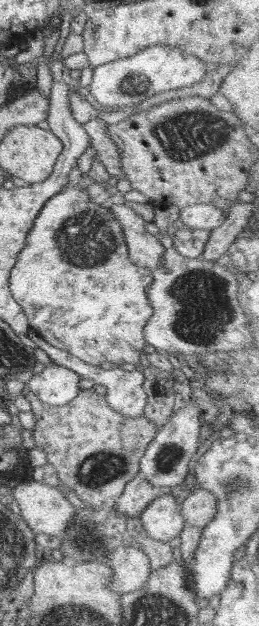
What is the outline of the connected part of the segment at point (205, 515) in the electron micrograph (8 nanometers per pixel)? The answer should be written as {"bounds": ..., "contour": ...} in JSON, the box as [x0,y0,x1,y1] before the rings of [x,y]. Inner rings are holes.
{"bounds":[179,488,217,532],"contour":[[[200,488],[190,493],[179,505],[185,525],[196,526],[202,532],[215,518],[217,498],[208,490],[204,492],[204,489]]]}

